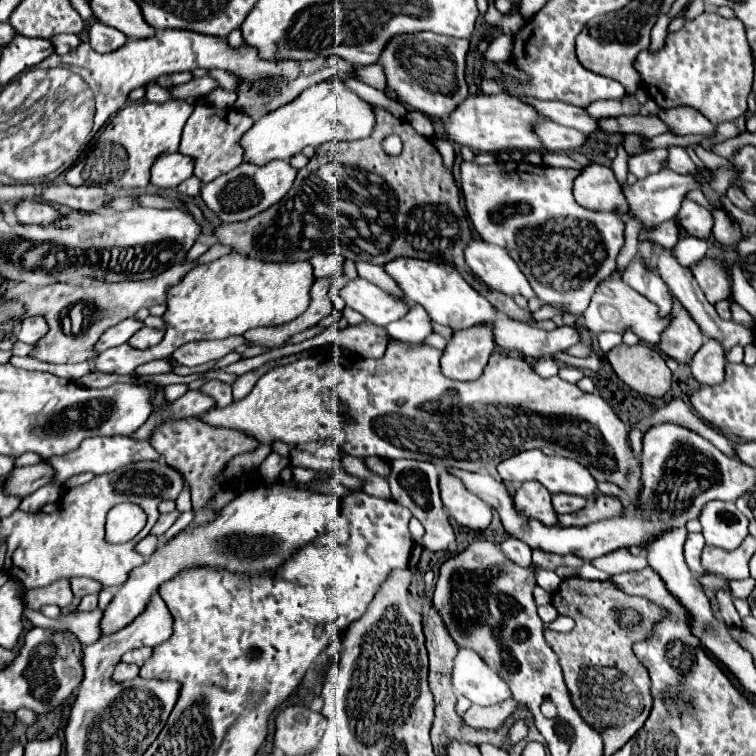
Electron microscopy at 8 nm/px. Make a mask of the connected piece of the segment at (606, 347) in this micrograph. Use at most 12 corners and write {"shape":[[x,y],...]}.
{"shape":[[599,332],[597,342],[603,352],[619,346],[623,340],[615,332]]}

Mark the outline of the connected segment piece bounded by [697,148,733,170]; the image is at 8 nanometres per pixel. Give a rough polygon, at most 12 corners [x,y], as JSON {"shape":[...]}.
{"shape":[[697,148],[697,156],[707,168],[731,170],[727,158]]}

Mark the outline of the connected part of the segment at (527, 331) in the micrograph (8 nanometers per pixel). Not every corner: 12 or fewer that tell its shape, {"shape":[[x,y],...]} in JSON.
{"shape":[[499,316],[493,340],[505,352],[551,356],[579,342],[573,326],[553,332]]}

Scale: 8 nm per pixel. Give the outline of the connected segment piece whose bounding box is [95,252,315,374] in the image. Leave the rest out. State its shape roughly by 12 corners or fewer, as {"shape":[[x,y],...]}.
{"shape":[[231,252],[169,290],[165,338],[95,368],[131,374],[185,342],[293,320],[309,306],[309,262]]}

